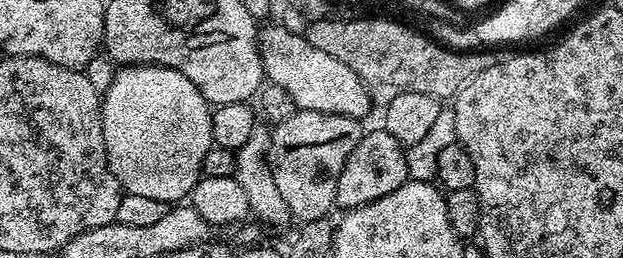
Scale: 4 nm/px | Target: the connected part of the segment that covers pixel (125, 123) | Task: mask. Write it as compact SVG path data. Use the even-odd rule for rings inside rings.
M124 65L115 72L101 99L106 158L123 190L171 203L189 198L201 174L204 155L212 148L212 106L200 95L196 83L163 65Z

